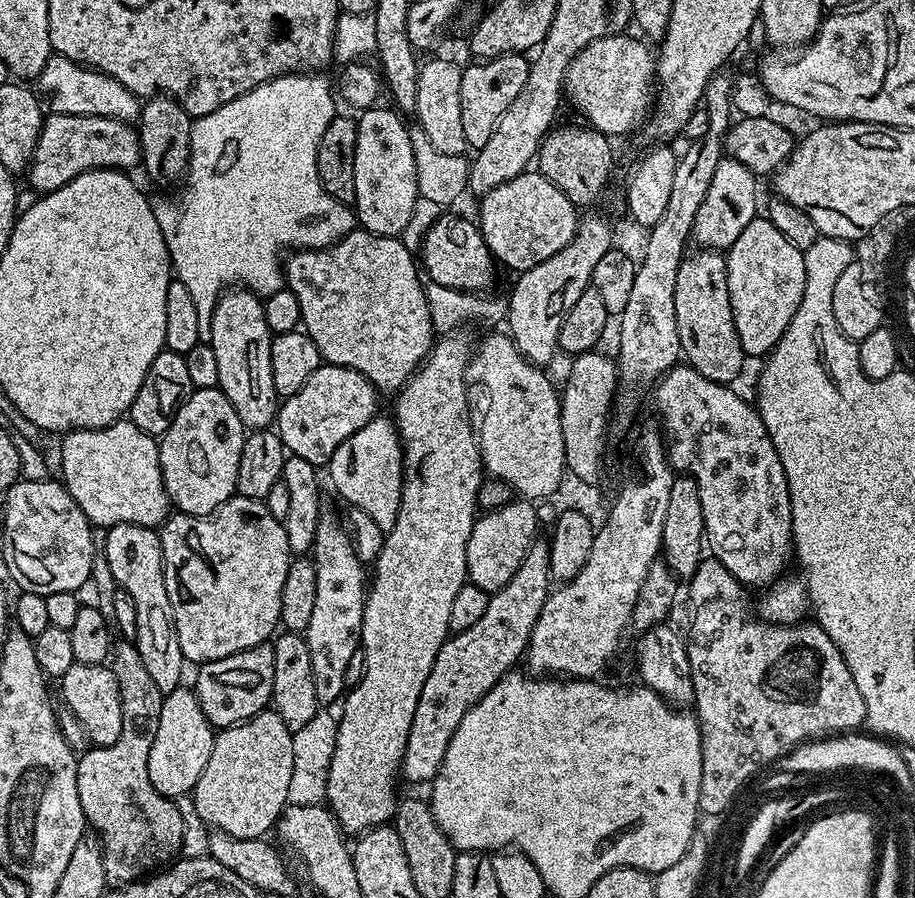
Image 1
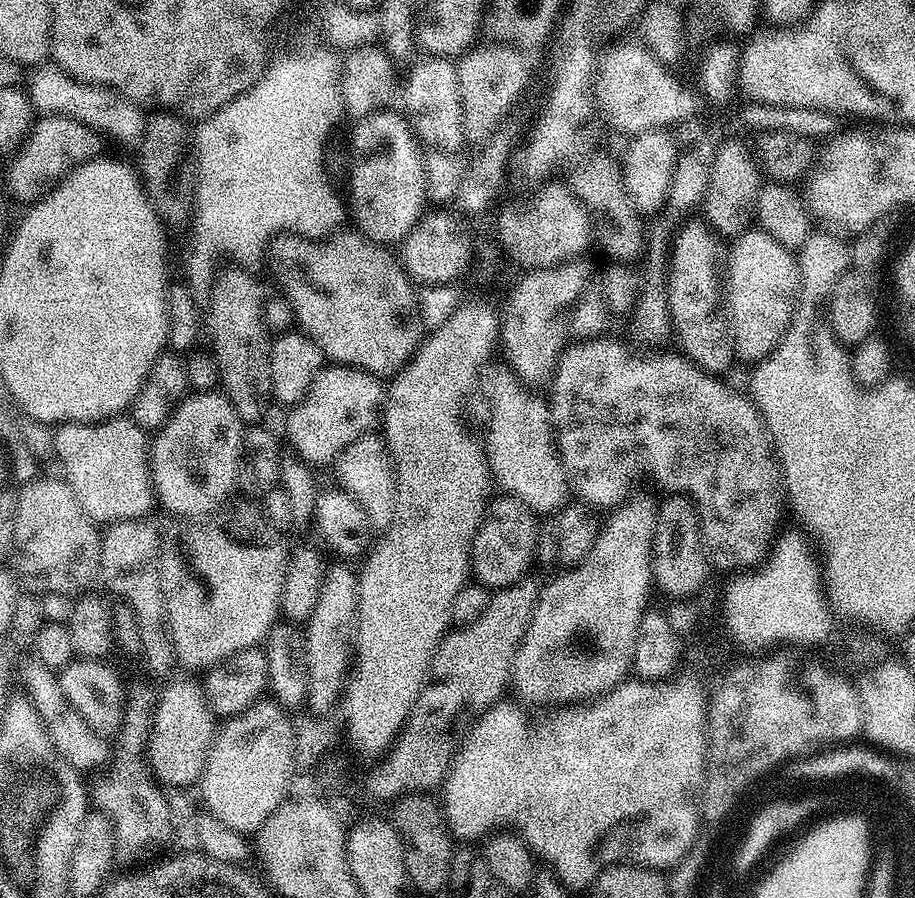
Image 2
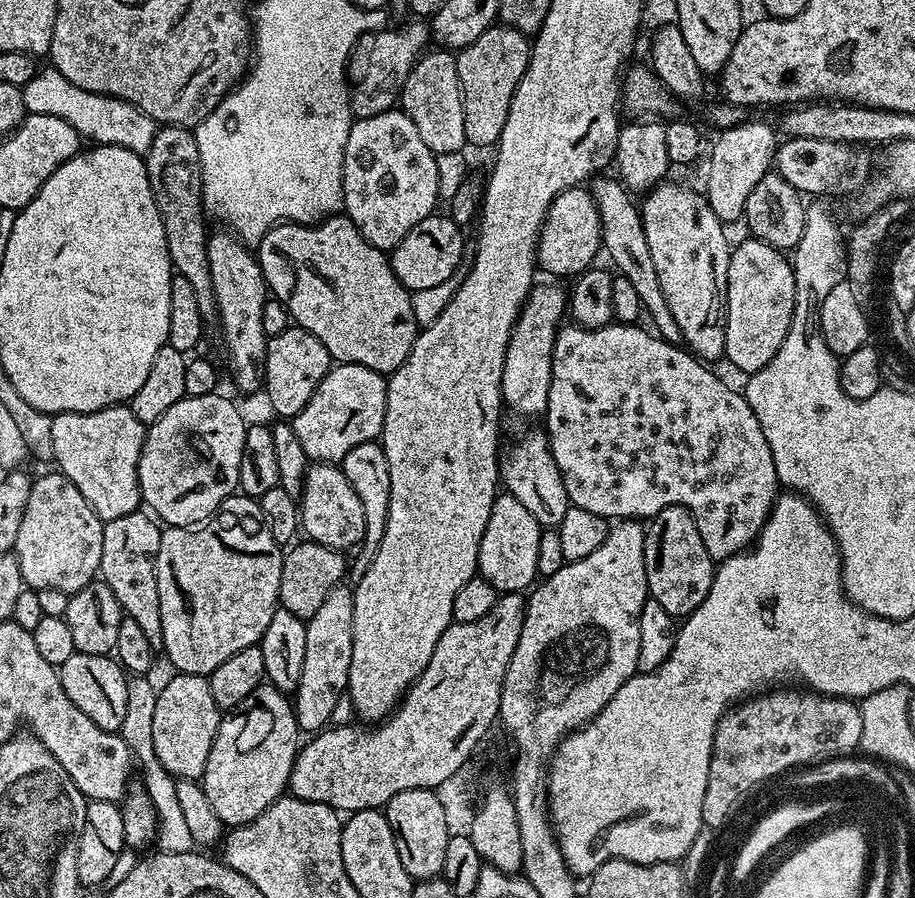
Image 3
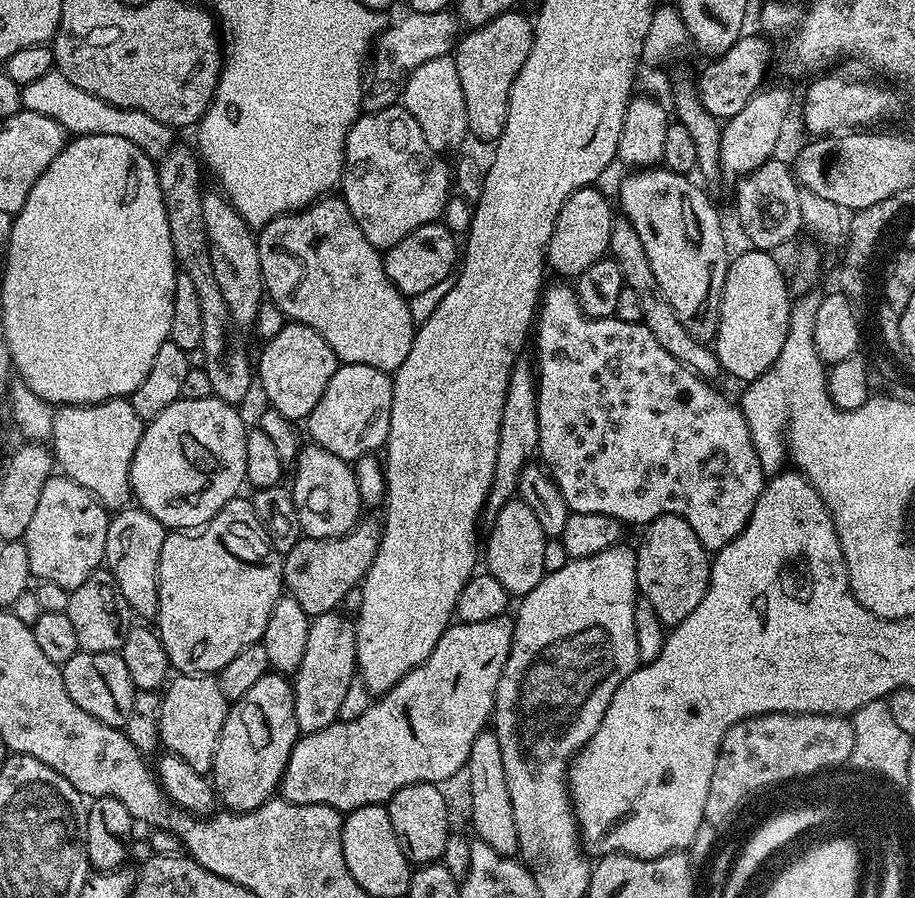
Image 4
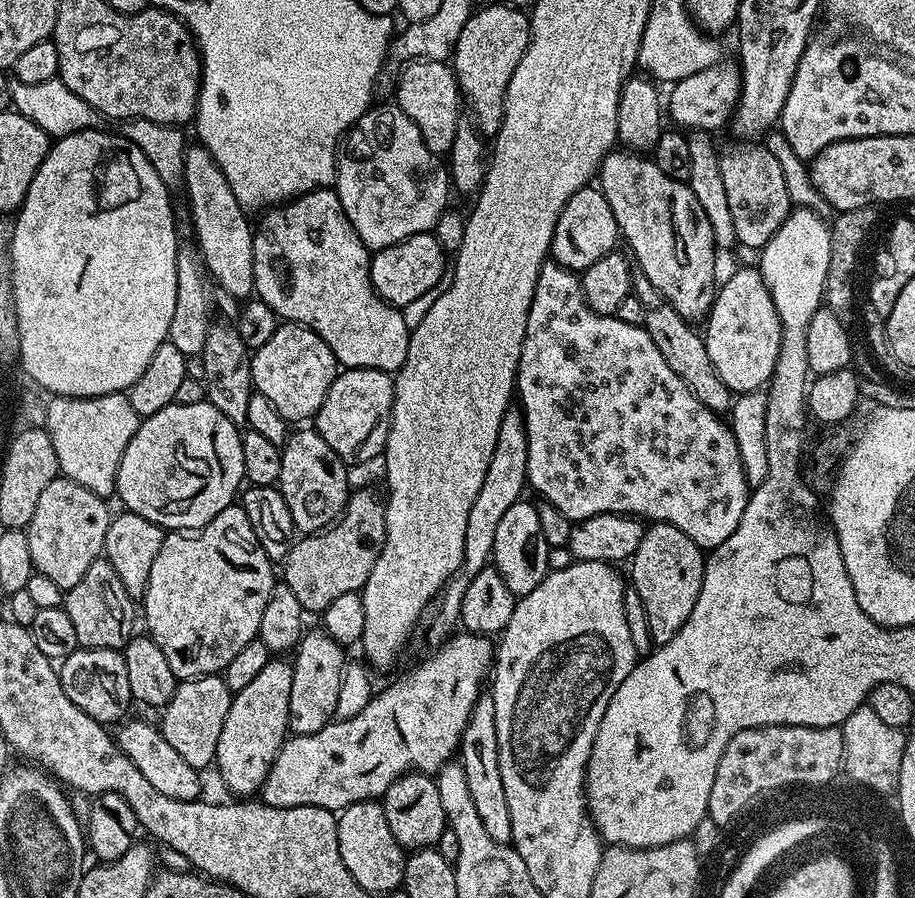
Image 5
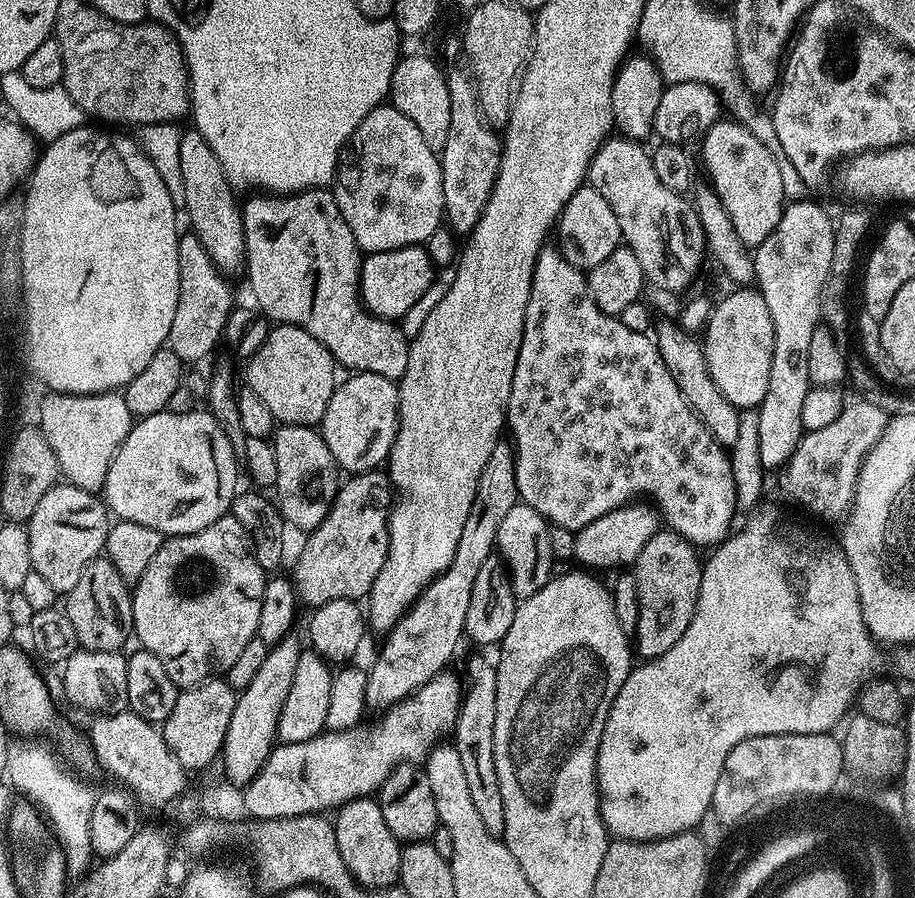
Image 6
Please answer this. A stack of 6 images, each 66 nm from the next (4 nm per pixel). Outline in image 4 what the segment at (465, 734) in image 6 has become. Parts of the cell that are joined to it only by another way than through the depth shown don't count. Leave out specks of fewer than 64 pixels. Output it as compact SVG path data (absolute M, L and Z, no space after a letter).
M485 730L474 738L474 746L470 746L470 758L466 765L466 777L468 776L468 796L472 799L472 828L475 835L486 846L498 850L498 854L515 857L520 851L518 846L518 829L514 827L514 806L510 806L510 790L506 790L506 770L502 770L502 750L498 746L498 738L495 731Z

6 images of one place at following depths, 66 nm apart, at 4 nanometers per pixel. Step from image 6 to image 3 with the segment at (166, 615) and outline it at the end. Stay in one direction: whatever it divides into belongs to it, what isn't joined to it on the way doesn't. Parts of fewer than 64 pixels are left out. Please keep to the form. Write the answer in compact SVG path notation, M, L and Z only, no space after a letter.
M243 494L226 497L220 509L199 526L168 526L161 531L156 555L156 581L162 610L162 652L168 655L177 673L209 677L218 666L222 666L222 662L226 662L226 658L234 658L234 654L259 645L278 607L283 561L284 552L264 525L259 503Z

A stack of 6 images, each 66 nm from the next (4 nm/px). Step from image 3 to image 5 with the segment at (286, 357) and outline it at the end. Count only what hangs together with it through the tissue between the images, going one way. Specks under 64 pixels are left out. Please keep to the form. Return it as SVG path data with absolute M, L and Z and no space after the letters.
M281 323L270 334L270 342L251 353L252 386L273 404L274 410L287 422L308 422L326 402L330 386L338 375L338 361L330 346L307 324Z

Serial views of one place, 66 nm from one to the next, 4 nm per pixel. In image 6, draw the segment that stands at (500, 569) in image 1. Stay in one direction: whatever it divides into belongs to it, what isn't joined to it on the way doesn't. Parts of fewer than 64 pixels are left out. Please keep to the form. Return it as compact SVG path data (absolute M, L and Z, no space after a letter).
M523 502L510 506L506 518L502 518L502 526L498 526L496 535L496 548L508 569L508 579L512 582L512 593L517 601L530 598L530 594L538 594L538 590L542 590L542 586L546 586L546 582L552 579L552 534L549 521L542 514L538 514L534 506Z

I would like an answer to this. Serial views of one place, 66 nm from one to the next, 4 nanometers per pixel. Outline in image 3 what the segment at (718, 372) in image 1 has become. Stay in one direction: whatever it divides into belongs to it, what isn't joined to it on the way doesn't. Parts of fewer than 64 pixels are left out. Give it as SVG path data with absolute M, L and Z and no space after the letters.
M661 182L643 197L639 205L641 222L645 226L650 257L657 268L662 294L669 304L674 321L681 330L683 343L693 356L705 361L721 359L726 346L726 314L728 313L728 267L730 266L730 243L724 233L725 225L710 210L707 195L695 192L684 184Z

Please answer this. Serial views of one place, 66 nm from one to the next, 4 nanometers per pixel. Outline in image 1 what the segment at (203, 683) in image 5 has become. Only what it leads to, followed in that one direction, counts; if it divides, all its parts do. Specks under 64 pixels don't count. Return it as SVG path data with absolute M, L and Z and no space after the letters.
M181 686L165 695L162 702L162 714L158 717L158 731L154 734L154 746L150 746L150 782L154 782L154 790L163 796L173 798L187 797L195 789L198 778L202 778L202 770L206 770L206 762L210 762L214 729L212 723L202 714L202 706L198 702L195 691L191 687Z

